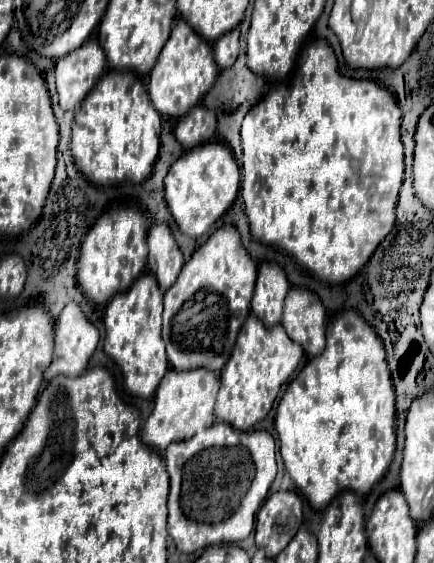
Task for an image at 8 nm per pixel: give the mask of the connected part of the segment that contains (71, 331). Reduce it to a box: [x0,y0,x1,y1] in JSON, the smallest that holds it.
[45,303,97,381]

